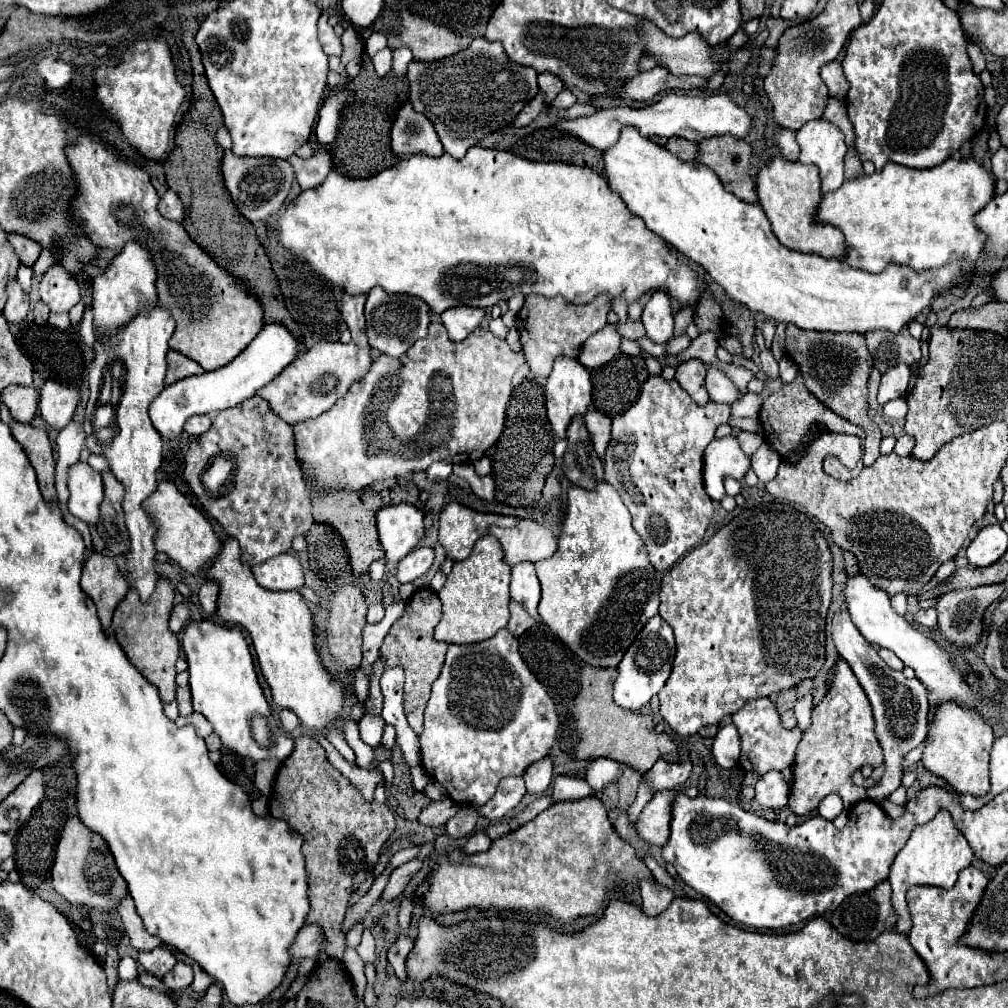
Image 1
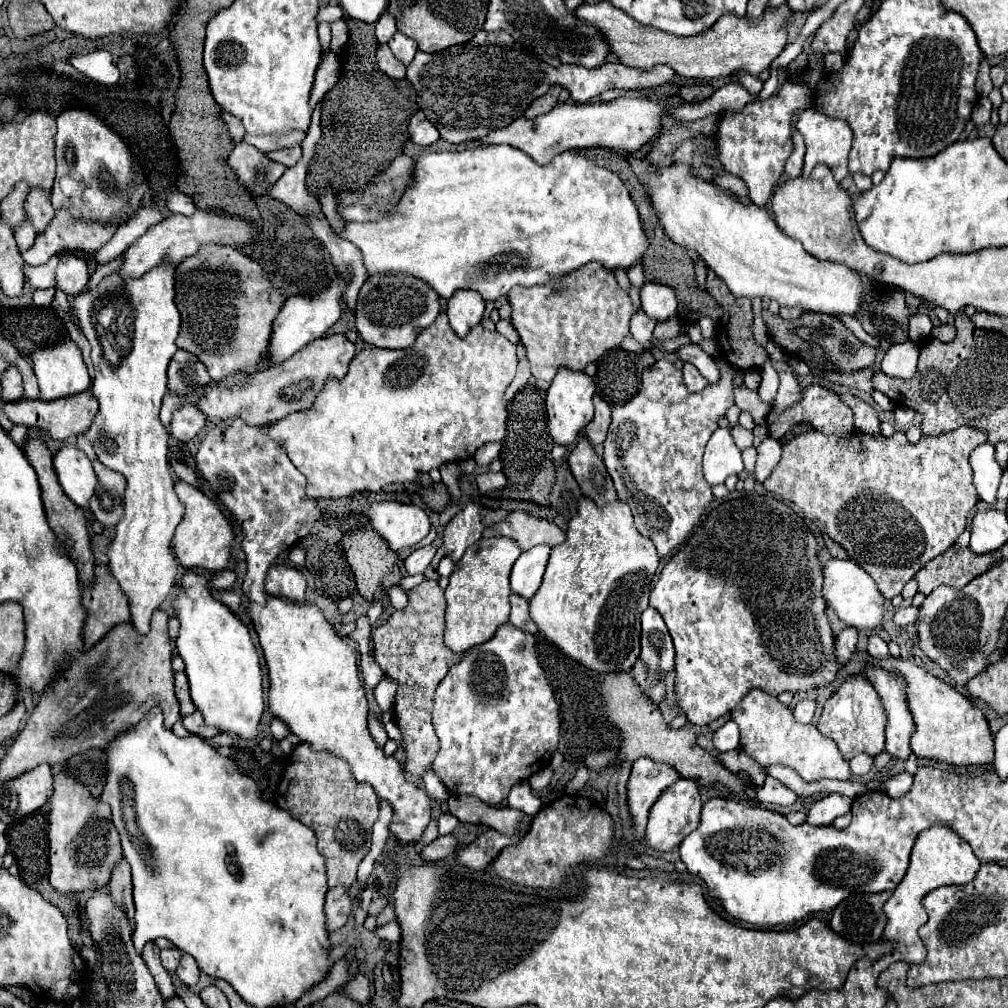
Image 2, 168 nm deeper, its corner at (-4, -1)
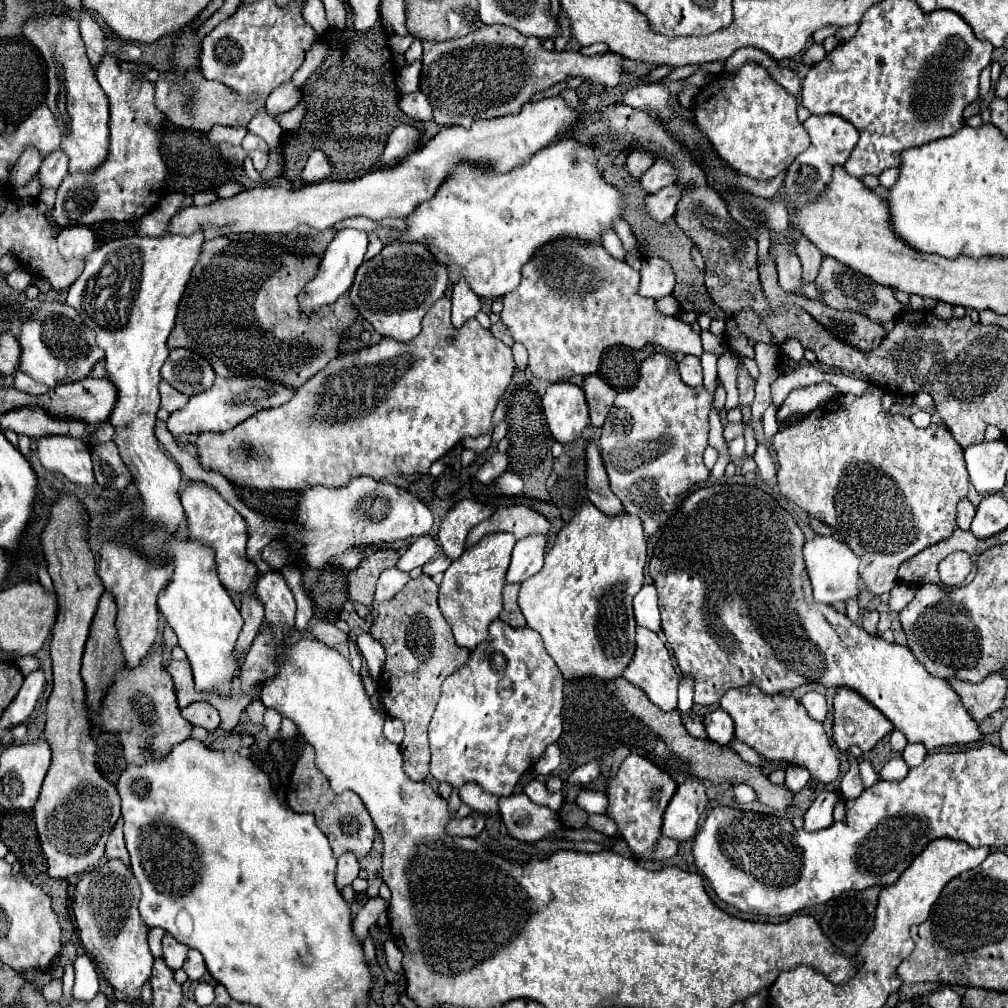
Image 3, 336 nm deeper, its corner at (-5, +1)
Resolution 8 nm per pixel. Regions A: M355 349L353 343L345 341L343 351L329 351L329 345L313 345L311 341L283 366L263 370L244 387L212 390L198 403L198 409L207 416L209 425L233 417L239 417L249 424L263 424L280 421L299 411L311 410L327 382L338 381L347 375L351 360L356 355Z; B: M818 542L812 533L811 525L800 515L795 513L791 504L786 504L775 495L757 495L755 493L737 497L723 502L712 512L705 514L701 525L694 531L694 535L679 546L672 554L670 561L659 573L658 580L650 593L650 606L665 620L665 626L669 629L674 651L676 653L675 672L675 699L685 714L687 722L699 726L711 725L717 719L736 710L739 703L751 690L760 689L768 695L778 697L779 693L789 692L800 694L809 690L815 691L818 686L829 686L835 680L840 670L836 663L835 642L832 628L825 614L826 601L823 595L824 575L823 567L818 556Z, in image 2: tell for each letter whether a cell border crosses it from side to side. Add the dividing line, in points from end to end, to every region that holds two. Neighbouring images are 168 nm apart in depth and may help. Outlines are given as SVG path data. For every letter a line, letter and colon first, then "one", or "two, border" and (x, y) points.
A: one
B: one

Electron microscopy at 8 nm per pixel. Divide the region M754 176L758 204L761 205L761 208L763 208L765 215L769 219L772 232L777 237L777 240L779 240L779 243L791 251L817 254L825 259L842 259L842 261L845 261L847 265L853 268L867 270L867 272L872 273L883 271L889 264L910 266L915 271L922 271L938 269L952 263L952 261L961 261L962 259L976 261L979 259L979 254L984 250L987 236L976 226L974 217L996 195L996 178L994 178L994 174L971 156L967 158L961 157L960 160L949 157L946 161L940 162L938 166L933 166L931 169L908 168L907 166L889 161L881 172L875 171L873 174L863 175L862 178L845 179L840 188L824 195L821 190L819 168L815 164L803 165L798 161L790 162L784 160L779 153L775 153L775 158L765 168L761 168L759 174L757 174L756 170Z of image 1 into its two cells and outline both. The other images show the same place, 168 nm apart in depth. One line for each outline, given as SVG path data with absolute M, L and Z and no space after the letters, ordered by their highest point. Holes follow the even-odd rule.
M779 153L775 158L754 174L758 204L772 226L772 232L779 243L791 251L812 253L825 259L842 259L847 255L843 231L831 224L820 223L816 213L822 194L820 172L815 164L803 165L798 161L784 160Z
M971 156L961 157L960 160L949 157L931 169L908 168L889 161L881 172L875 171L862 178L845 179L840 188L824 194L816 219L843 231L847 255L842 261L853 268L878 273L889 264L898 264L910 266L915 271L934 270L952 261L979 259L987 236L976 226L974 217L995 195L994 174Z

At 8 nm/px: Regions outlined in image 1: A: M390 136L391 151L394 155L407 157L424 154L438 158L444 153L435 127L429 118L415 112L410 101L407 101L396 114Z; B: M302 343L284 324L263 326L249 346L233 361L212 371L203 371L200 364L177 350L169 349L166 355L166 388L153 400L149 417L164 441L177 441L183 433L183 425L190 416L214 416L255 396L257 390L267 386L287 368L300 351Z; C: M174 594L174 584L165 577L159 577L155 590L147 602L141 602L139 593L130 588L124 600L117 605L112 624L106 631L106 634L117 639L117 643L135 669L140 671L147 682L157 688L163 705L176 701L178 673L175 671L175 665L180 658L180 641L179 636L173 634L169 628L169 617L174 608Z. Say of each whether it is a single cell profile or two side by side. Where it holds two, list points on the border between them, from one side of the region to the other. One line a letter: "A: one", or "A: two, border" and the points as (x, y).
A: one
B: two, border (204, 371), (183, 377), (166, 386)
C: one

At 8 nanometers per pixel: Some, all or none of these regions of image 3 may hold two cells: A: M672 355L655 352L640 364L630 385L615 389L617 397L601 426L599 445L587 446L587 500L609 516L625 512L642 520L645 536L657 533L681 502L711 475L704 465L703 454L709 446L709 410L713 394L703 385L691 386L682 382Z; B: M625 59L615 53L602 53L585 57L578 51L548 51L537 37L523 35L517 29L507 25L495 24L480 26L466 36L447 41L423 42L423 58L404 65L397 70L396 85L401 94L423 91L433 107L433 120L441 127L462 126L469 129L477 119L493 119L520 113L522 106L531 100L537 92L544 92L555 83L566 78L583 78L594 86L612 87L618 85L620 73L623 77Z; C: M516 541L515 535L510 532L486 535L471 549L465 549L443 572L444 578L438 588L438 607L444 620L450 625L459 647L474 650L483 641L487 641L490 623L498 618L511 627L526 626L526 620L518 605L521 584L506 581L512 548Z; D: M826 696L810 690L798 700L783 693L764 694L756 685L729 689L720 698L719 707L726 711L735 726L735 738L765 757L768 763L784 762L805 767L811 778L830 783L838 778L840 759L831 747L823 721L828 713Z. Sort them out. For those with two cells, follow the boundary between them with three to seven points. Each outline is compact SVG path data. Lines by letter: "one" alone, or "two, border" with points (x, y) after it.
A: two, border (598, 445), (609, 488), (620, 501), (625, 511)
B: two, border (423, 58), (420, 69), (419, 90)
C: two, border (506, 581), (501, 593), (502, 608), (499, 617)
D: two, border (800, 700), (807, 714), (821, 722)

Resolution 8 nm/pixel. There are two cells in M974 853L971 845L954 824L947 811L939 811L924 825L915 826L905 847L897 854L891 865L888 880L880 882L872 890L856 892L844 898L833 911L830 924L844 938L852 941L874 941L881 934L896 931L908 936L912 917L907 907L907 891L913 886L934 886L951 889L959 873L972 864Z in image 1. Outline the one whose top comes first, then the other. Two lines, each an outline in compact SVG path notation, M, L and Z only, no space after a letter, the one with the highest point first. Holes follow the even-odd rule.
M939 811L924 825L915 826L905 847L897 854L891 865L888 881L892 889L891 904L897 915L895 931L908 936L912 927L912 917L907 907L907 891L913 886L934 886L951 889L958 880L959 873L972 864L974 853L971 845L954 824L947 811Z
M884 880L878 886L872 887L872 890L856 892L852 896L847 896L832 912L830 924L844 938L852 941L874 941L885 932L895 931L897 915L891 904L891 893L890 882Z

